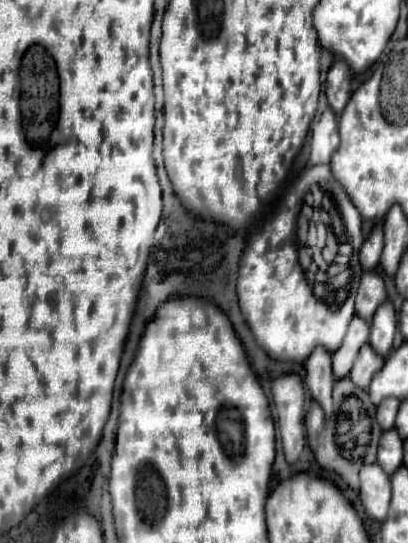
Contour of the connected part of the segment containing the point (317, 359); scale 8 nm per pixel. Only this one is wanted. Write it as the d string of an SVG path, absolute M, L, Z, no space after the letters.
M315 349L311 357L305 361L305 383L311 391L311 397L325 409L331 411L331 389L333 389L333 371L331 371L331 355L325 349Z

